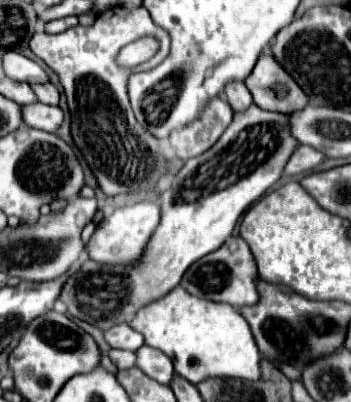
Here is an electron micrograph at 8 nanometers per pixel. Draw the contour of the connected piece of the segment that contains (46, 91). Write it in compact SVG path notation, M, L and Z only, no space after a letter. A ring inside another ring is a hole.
M32 83L30 85L34 95L38 97L40 103L48 103L48 105L58 105L58 89L52 85L52 83Z

